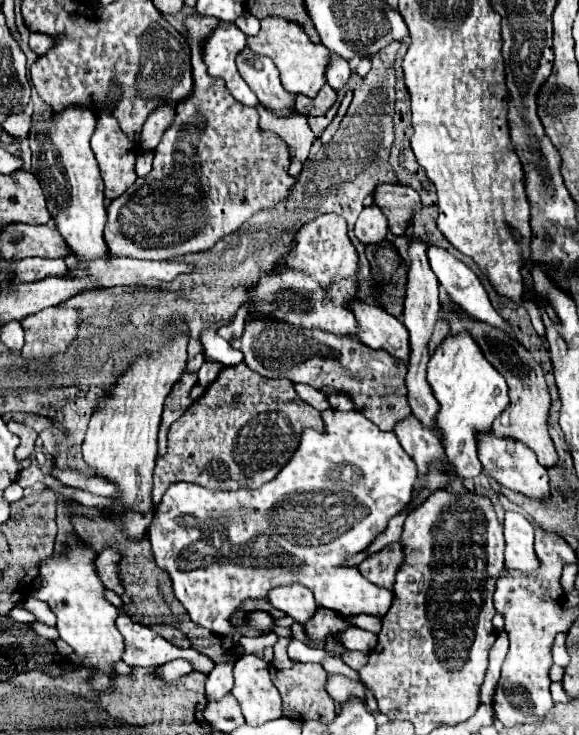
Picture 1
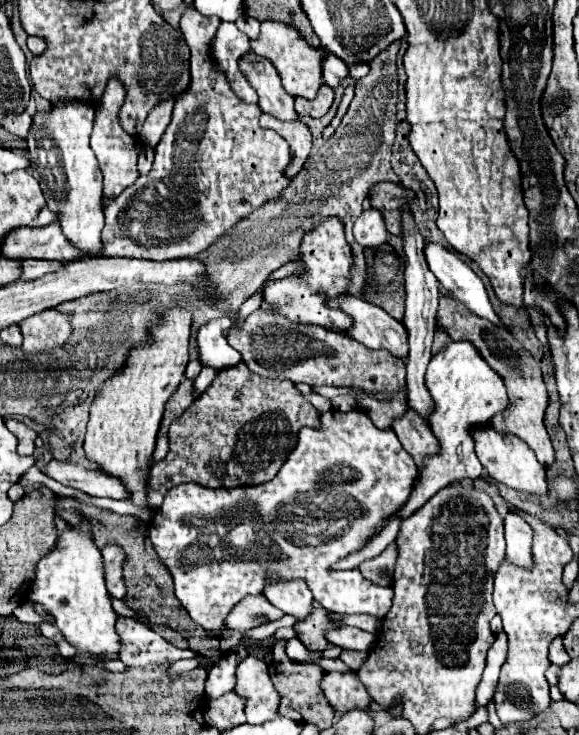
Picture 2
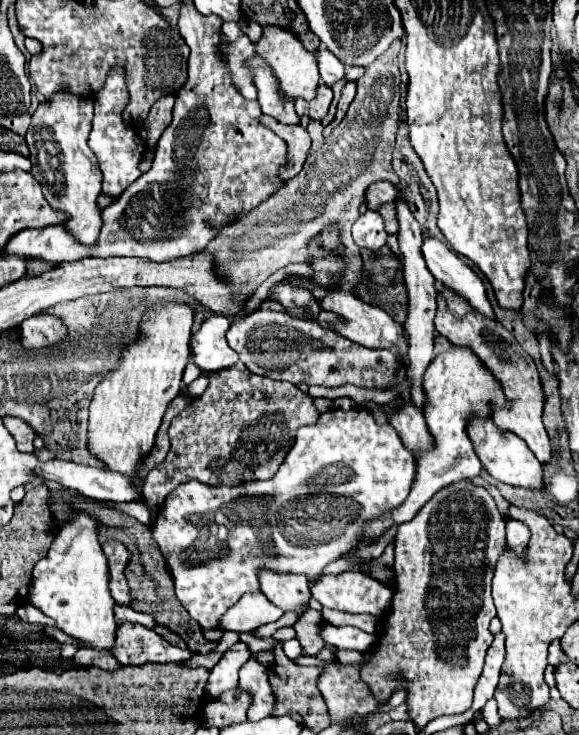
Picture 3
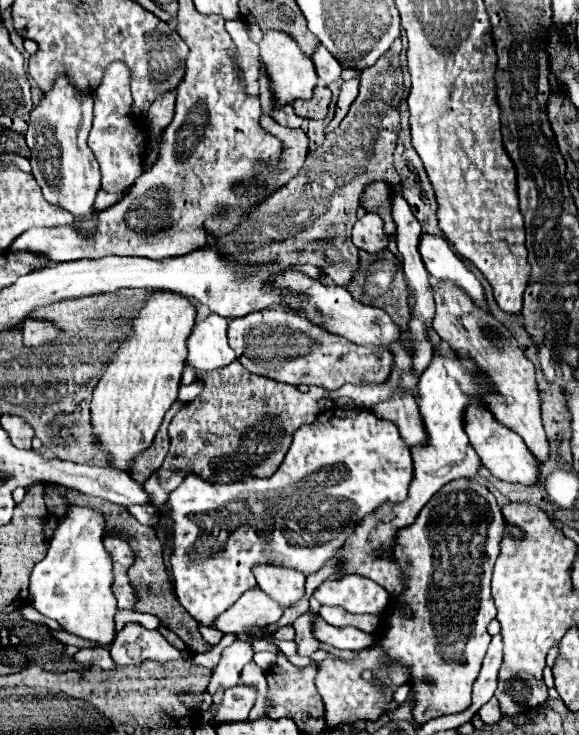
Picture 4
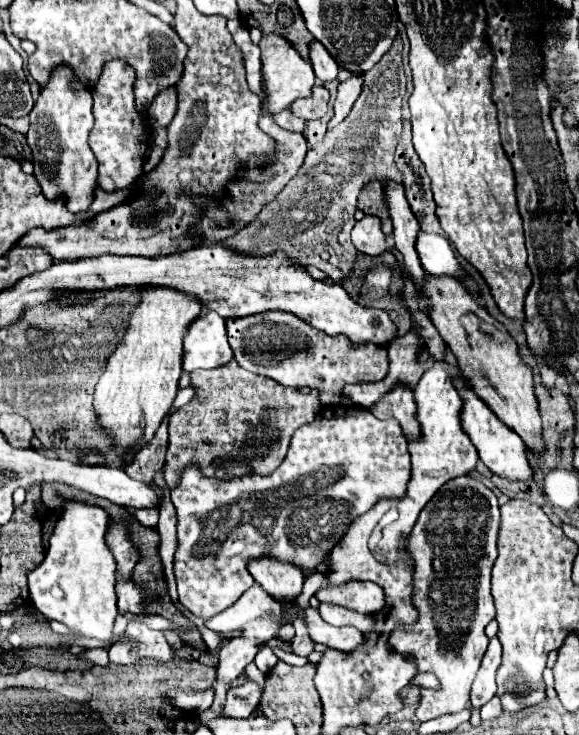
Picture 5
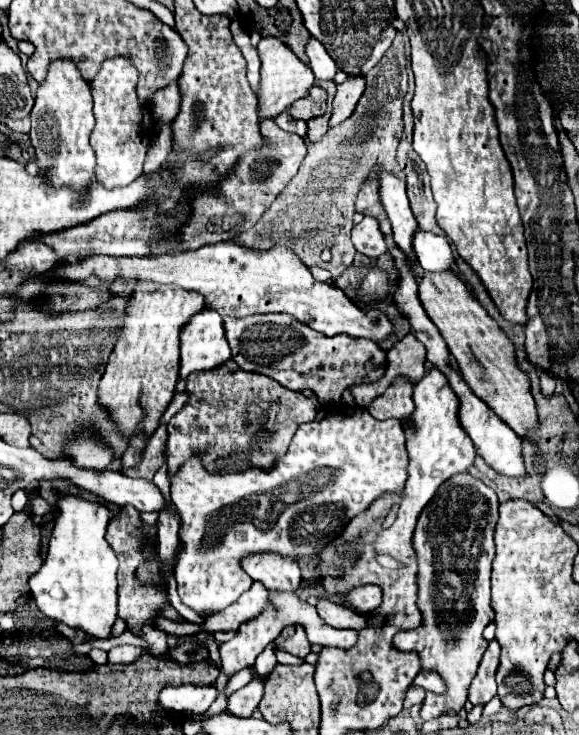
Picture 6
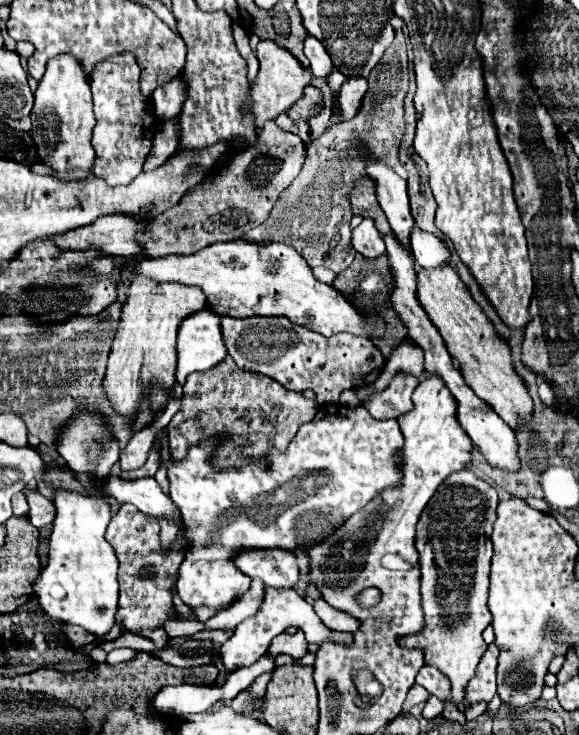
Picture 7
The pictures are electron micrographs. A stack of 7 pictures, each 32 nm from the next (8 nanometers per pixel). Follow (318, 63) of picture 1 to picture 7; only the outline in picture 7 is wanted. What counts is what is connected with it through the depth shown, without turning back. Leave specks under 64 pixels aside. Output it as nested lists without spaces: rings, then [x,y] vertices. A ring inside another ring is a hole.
[[[264,40],[264,42],[258,44],[256,56],[258,56],[258,62],[260,62],[260,70],[258,70],[256,80],[250,84],[248,98],[252,100],[252,106],[246,108],[246,110],[252,114],[254,128],[260,134],[260,128],[264,126],[266,120],[278,118],[282,112],[286,112],[302,96],[302,90],[310,84],[312,76],[308,74],[308,70],[304,70],[300,66],[300,62],[288,50],[280,48],[278,44],[270,42],[270,40]]]

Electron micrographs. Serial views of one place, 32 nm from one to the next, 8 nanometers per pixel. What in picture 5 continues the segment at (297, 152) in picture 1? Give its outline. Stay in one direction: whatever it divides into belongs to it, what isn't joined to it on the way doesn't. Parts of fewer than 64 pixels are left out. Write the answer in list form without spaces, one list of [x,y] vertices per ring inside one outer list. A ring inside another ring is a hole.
[[[260,116],[258,126],[268,136],[272,136],[272,140],[276,140],[276,156],[252,156],[252,160],[248,160],[248,172],[244,172],[244,180],[232,180],[232,184],[228,184],[228,192],[232,192],[234,200],[232,202],[228,200],[228,204],[212,204],[212,208],[204,210],[200,224],[196,224],[192,230],[196,234],[196,240],[192,240],[192,246],[222,242],[234,236],[240,228],[254,222],[260,210],[276,198],[276,194],[296,176],[298,168],[302,166],[308,150],[304,136],[300,136],[298,132],[288,132],[280,128],[272,120],[272,116]]]

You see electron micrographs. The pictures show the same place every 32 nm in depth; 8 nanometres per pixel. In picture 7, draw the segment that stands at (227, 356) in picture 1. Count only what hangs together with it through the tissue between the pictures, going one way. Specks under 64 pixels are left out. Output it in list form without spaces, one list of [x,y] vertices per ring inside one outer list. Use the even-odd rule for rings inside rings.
[[[210,308],[194,312],[180,324],[176,338],[176,382],[184,385],[186,376],[196,370],[208,370],[228,356],[220,334],[220,316]]]

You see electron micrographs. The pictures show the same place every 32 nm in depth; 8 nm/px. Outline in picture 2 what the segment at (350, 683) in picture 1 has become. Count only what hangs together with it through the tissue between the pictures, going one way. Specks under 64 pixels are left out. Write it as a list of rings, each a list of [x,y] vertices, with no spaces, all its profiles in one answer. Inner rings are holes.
[[[356,670],[350,672],[326,672],[322,680],[322,692],[332,704],[332,710],[336,716],[342,716],[344,712],[350,712],[354,708],[368,710],[370,708],[370,694],[360,682]]]

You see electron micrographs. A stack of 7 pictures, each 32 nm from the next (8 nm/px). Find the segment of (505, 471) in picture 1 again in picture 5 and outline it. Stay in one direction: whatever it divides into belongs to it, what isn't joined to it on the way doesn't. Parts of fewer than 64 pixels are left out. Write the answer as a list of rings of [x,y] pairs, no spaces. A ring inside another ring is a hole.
[[[454,378],[454,384],[464,400],[462,428],[470,436],[472,444],[476,446],[480,460],[498,476],[504,476],[510,480],[528,480],[532,476],[532,470],[528,466],[524,440],[520,440],[520,436],[516,436],[516,432],[512,432],[510,428],[504,428],[504,424],[500,424],[500,420],[496,420],[496,414],[470,388],[466,388],[466,384],[460,378]]]

